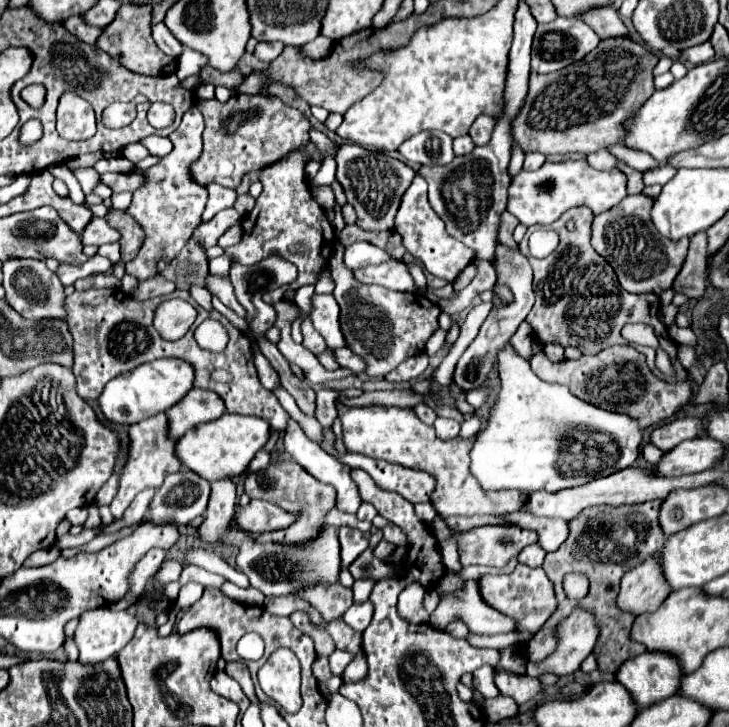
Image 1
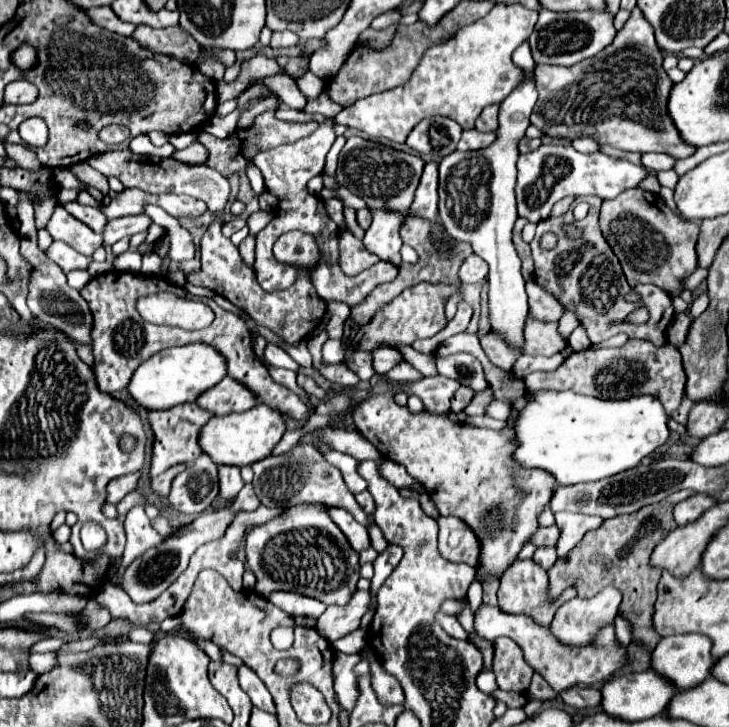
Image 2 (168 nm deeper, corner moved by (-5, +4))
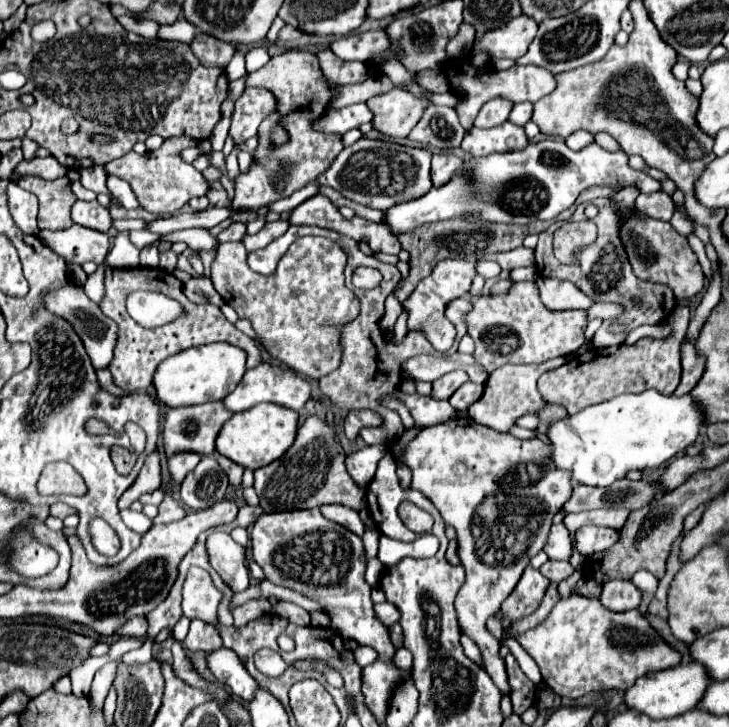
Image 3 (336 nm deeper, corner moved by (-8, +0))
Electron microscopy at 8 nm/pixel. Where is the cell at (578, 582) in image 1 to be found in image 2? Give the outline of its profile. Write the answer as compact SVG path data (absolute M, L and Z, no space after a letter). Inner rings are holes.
M606 586L594 598L574 598L564 602L554 615L552 630L564 644L588 644L596 632L614 622L618 606L622 602L620 590Z

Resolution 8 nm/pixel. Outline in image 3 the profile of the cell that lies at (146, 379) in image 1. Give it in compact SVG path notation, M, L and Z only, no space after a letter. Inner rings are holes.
M203 344L177 352L165 358L155 370L153 386L157 400L169 408L223 400L231 390L235 390L245 374L245 358L247 354L231 344Z

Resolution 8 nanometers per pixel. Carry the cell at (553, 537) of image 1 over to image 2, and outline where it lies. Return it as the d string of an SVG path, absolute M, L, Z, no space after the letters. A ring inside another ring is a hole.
M558 512L556 514L556 526L560 528L560 540L558 540L558 558L566 558L568 552L580 542L580 538L588 532L600 526L604 518L600 516L584 516L584 514L572 514L572 512Z

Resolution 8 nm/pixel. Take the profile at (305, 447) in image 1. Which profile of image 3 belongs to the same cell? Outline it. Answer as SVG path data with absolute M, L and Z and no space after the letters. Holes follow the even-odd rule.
M381 444L381 446L365 446L363 450L347 454L347 458L345 458L347 472L351 474L351 478L355 478L355 484L361 490L365 490L369 486L369 482L373 480L377 462L381 460L381 456L385 452L387 452L387 448Z

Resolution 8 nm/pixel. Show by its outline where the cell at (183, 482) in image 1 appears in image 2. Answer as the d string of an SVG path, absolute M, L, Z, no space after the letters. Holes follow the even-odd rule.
M202 454L192 466L188 464L186 470L174 478L168 500L176 510L198 516L216 500L216 496L218 470L208 454Z

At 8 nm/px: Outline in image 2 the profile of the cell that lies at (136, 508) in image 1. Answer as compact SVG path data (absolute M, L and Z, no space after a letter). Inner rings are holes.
M184 464L184 466L172 466L172 470L166 470L164 474L160 474L160 476L156 476L156 478L152 478L152 490L154 490L156 494L168 496L168 490L170 490L172 480L174 480L174 478L176 478L176 474L180 474L184 468L186 468L186 464Z

